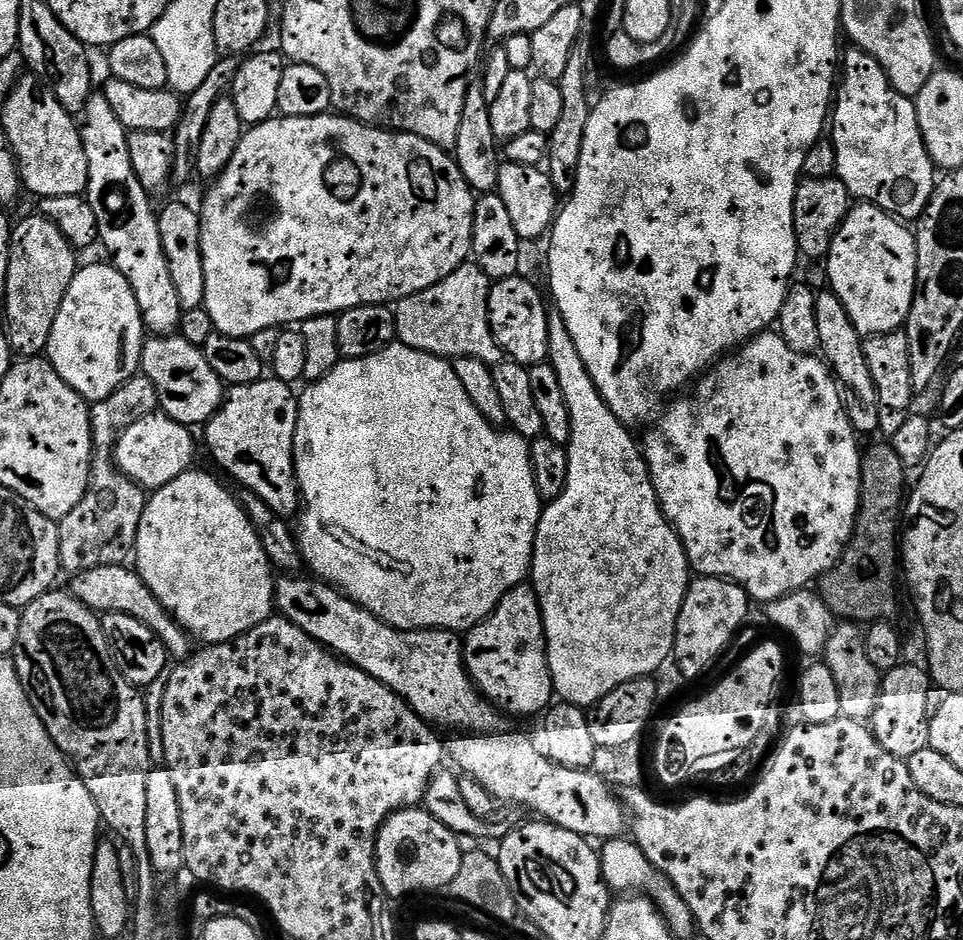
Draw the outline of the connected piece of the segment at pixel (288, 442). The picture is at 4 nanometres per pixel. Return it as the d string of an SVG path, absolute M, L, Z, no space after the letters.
M275 378L227 389L220 405L206 425L212 456L251 495L262 498L274 514L292 518L301 511L300 487L296 484L294 434L300 402L293 385Z

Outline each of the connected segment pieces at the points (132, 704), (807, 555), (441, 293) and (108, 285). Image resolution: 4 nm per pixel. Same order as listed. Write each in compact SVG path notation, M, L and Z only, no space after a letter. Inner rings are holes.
M49 590L40 595L37 600L30 602L21 611L21 633L18 634L17 646L14 653L16 661L16 673L20 676L20 681L24 683L24 691L28 693L28 699L32 702L32 709L38 714L38 718L46 726L50 738L60 748L61 752L68 757L76 773L80 775L81 782L90 790L94 802L100 811L100 819L116 836L121 836L130 847L136 851L136 860L142 866L149 865L150 850L146 846L146 782L148 773L154 767L152 752L148 749L148 708L144 705L144 700L139 691L129 684L128 679L116 669L116 663L112 661L112 651L108 649L108 643L104 637L104 626L101 617L92 609L87 608L77 596L73 596L71 591L56 592Z
M765 330L731 358L721 359L695 388L696 393L689 400L680 400L672 409L669 407L655 421L651 429L653 432L642 440L642 451L645 460L648 461L648 473L652 475L652 484L656 488L656 497L660 500L660 509L679 534L691 571L701 577L714 576L731 580L739 584L753 601L781 600L791 592L807 589L811 580L812 583L819 581L824 573L840 563L848 541L856 531L856 518L860 515L862 448L856 445L858 433L852 427L841 385L831 367L819 355L794 350L784 341L783 336L775 331Z
M465 262L454 274L395 305L396 335L399 343L431 356L443 356L452 362L458 356L478 358L490 366L505 359L488 321L488 295L493 281L475 262Z
M111 263L88 264L85 268L83 265L70 282L66 298L62 298L58 318L54 318L46 359L82 399L95 402L102 398L110 398L110 394L114 394L118 386L122 386L130 377L141 371L145 339L144 319L138 310L138 298L134 298L130 282L126 282L124 275Z

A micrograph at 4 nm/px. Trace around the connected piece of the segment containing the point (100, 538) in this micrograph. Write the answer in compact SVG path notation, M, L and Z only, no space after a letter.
M100 458L93 459L88 492L58 521L60 525L60 566L65 573L79 574L102 566L127 565L136 550L136 535L146 503L145 489L123 472L113 471L112 480Z

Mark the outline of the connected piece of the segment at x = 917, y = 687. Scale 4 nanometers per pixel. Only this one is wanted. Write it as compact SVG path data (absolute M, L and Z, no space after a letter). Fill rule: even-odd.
M905 662L898 668L892 668L883 677L880 686L880 697L878 698L878 706L874 710L870 721L870 727L876 740L890 754L907 758L918 754L918 750L928 747L928 722L930 719L930 704L928 708L928 695L934 689L933 681L930 679L929 673L923 667L911 668L911 663Z

